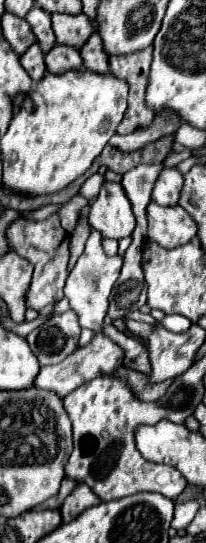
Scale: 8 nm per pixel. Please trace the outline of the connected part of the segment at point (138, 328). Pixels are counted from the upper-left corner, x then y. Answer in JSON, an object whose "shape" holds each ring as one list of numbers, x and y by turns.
{"shape":[[126,318,126,320,124,320,124,324,126,324,126,328,130,330,130,332,134,332,134,334,140,334,142,338,146,338,146,336,150,334,150,330,152,330,152,326,150,326,150,324,136,322,136,320,130,320,130,318]]}

